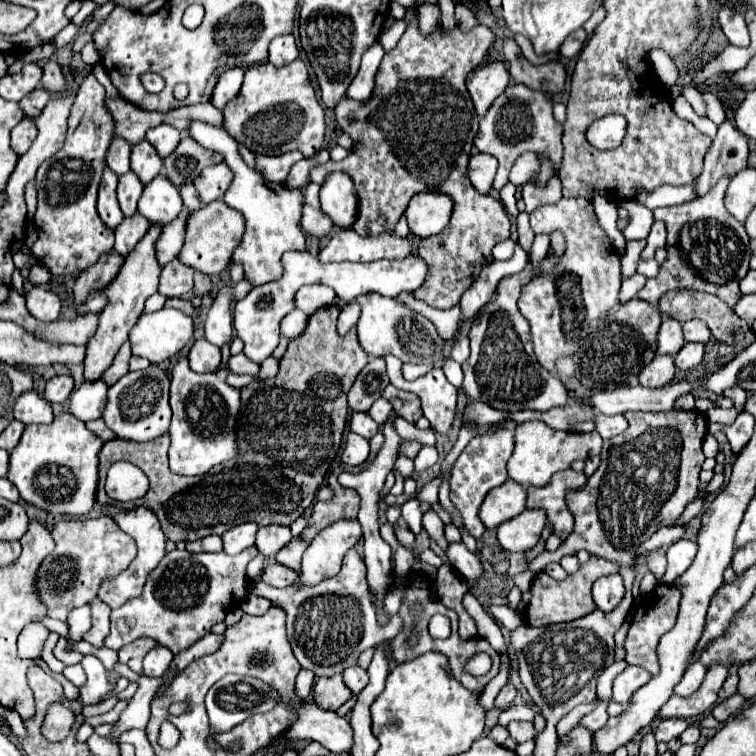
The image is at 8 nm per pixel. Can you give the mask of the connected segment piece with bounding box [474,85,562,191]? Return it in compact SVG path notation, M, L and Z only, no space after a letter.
M510 85L500 97L496 97L488 113L480 119L480 131L474 139L474 145L480 153L488 153L498 159L500 167L494 179L494 189L498 191L502 185L508 183L508 173L514 161L526 151L546 153L552 159L554 167L558 167L562 159L560 137L562 137L562 125L552 117L552 99L548 97L548 93L532 91L530 87L524 85Z

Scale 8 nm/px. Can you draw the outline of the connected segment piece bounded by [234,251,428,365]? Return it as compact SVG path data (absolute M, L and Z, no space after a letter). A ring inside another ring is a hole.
M288 251L282 257L282 265L284 265L284 273L280 279L254 287L234 307L234 327L236 327L236 335L244 341L244 355L258 365L276 349L278 337L280 337L280 331L278 331L280 319L296 309L294 295L302 285L312 285L312 283L328 285L336 291L336 295L342 301L350 303L368 291L380 293L384 297L396 297L402 291L416 291L428 275L428 265L418 255L410 255L404 261L380 259L380 261L362 265L362 263L348 263L348 261L322 263L318 261L318 257L312 257L310 251L304 251L304 253Z

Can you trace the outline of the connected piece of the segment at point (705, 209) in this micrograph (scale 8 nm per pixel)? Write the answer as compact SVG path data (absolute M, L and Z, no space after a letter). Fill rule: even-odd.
M720 179L712 191L704 197L698 197L686 205L674 205L664 209L654 209L654 219L662 219L668 227L666 251L668 257L660 265L660 273L646 281L640 291L640 297L650 305L658 305L660 295L666 291L696 289L720 297L728 307L734 307L740 299L738 281L748 273L750 261L750 239L742 223L738 223L724 209L724 191L728 179Z

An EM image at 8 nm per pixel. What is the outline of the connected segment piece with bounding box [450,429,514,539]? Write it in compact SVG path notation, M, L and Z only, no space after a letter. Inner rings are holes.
M500 429L500 433L484 433L484 435L474 437L466 445L466 449L460 453L460 457L456 459L456 463L452 467L452 475L450 475L450 501L462 513L462 521L464 521L466 529L476 539L480 539L484 535L484 531L486 531L484 523L478 517L478 509L480 509L486 493L508 479L506 461L510 459L512 451L514 451L514 433L512 431Z

